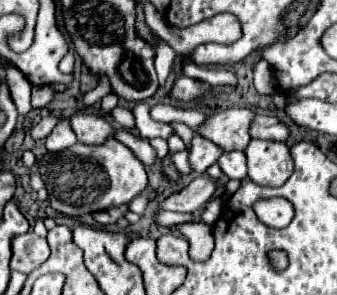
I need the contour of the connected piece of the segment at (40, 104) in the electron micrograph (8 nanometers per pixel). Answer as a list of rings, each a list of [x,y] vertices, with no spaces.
[[[32,86],[32,104],[36,108],[44,108],[52,102],[54,90],[50,86]]]

